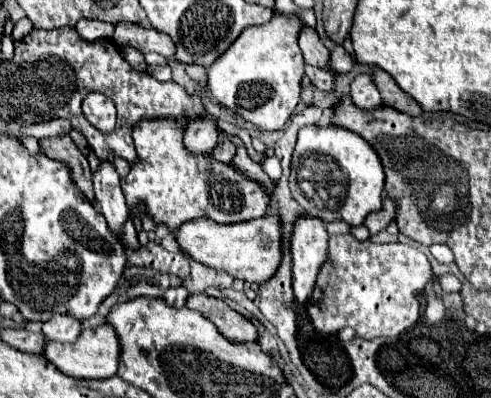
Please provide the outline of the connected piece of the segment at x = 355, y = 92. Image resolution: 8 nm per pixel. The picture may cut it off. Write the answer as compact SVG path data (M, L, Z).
M358 75L350 87L350 97L352 97L352 103L358 107L358 109L378 109L384 105L374 81L370 75Z

